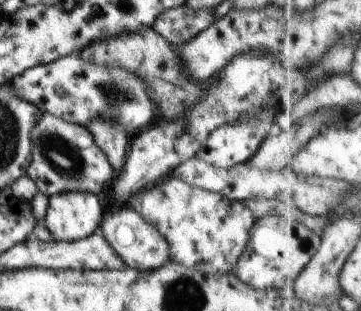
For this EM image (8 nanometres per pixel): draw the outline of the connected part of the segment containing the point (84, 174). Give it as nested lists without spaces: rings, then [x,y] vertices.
[[[47,112],[39,117],[29,137],[32,143],[31,163],[26,175],[36,183],[39,192],[51,196],[65,191],[89,191],[97,195],[113,185],[117,175],[105,152],[97,147],[85,126],[69,123]]]

